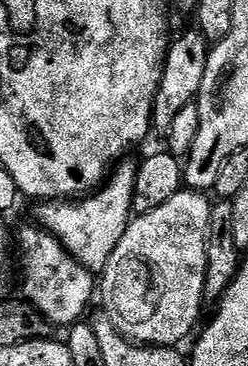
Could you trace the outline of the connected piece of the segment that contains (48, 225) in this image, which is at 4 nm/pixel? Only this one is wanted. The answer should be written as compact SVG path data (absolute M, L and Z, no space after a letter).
M125 159L111 170L110 176L94 193L83 199L65 199L63 201L45 201L37 204L35 220L40 228L47 229L82 263L82 267L93 271L102 271L134 214L134 179L137 162Z

